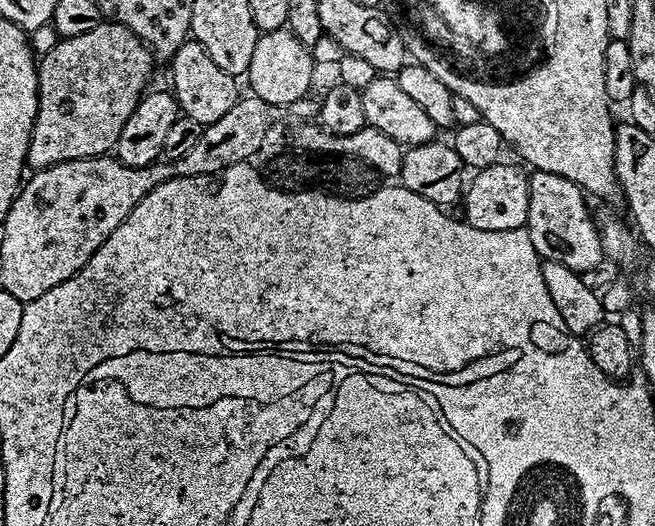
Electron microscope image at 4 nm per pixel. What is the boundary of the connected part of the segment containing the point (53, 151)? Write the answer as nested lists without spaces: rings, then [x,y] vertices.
[[[101,22],[94,26],[94,30],[86,30],[86,34],[60,39],[58,46],[54,46],[50,54],[41,56],[38,60],[40,105],[32,127],[27,167],[39,170],[58,162],[111,153],[115,149],[118,134],[122,134],[130,114],[134,114],[141,96],[149,87],[152,64],[154,65],[152,49],[143,44],[129,28],[115,22]]]

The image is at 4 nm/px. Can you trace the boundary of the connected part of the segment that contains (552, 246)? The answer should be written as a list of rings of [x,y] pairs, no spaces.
[[[533,171],[528,177],[528,194],[526,234],[532,243],[533,253],[541,261],[560,262],[562,266],[581,274],[589,274],[600,263],[605,263],[604,247],[597,225],[592,225],[584,189],[570,182],[570,178]]]

